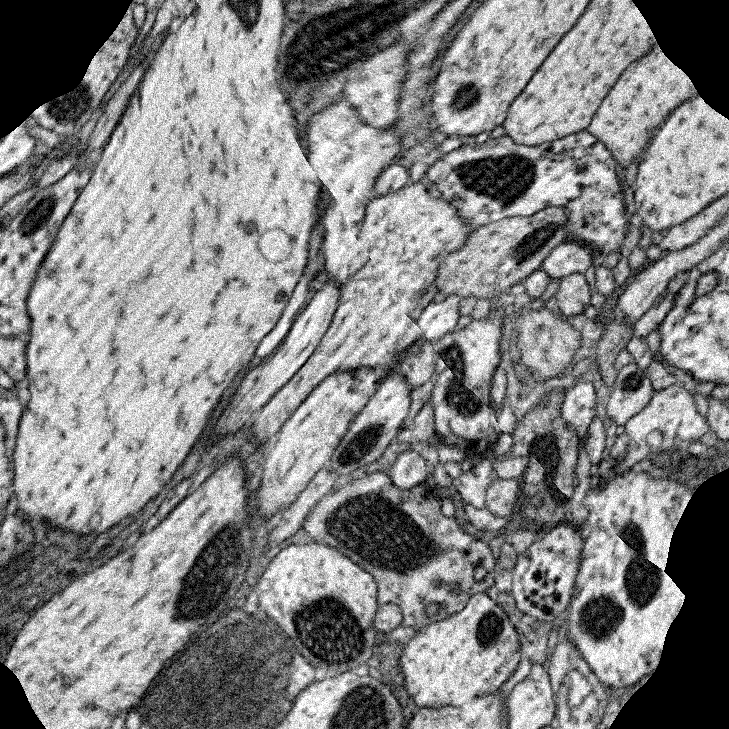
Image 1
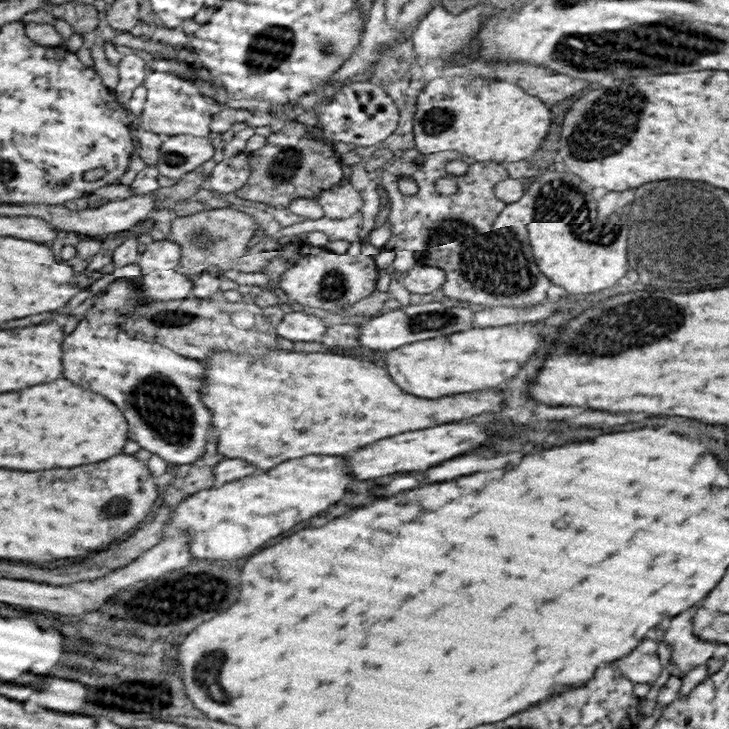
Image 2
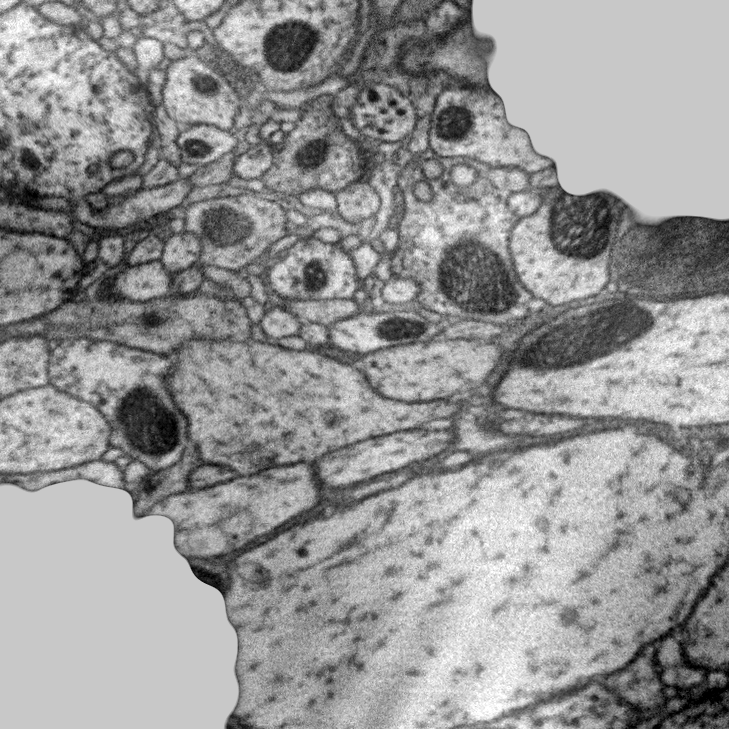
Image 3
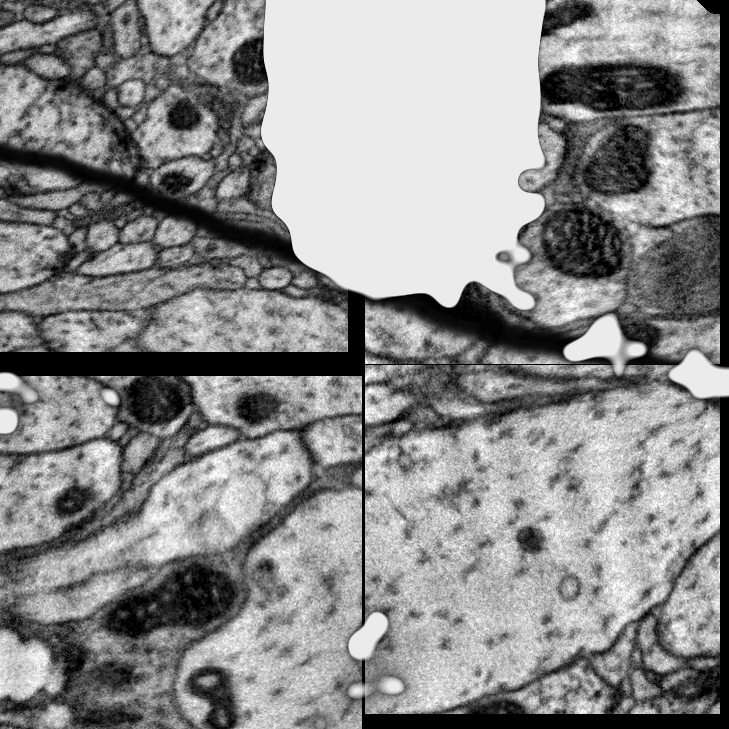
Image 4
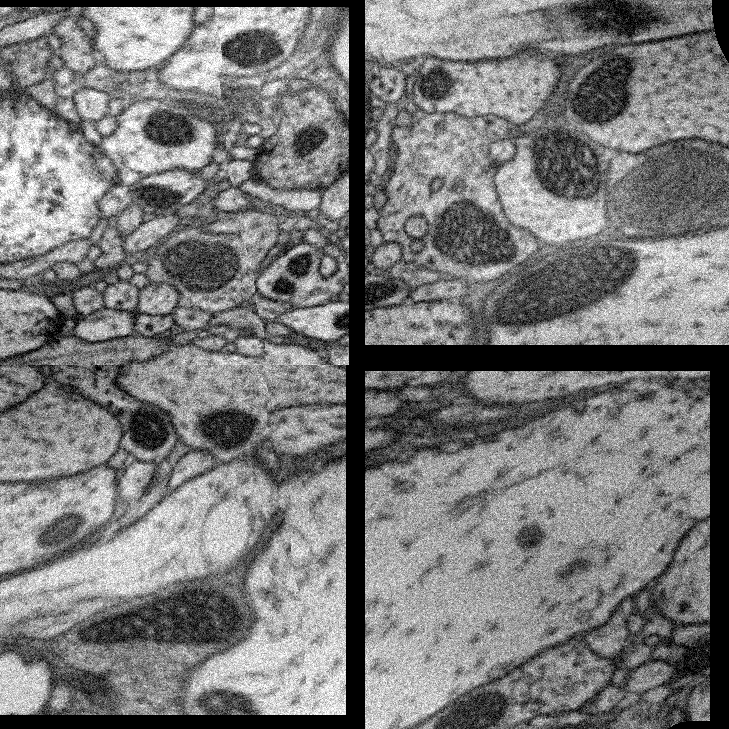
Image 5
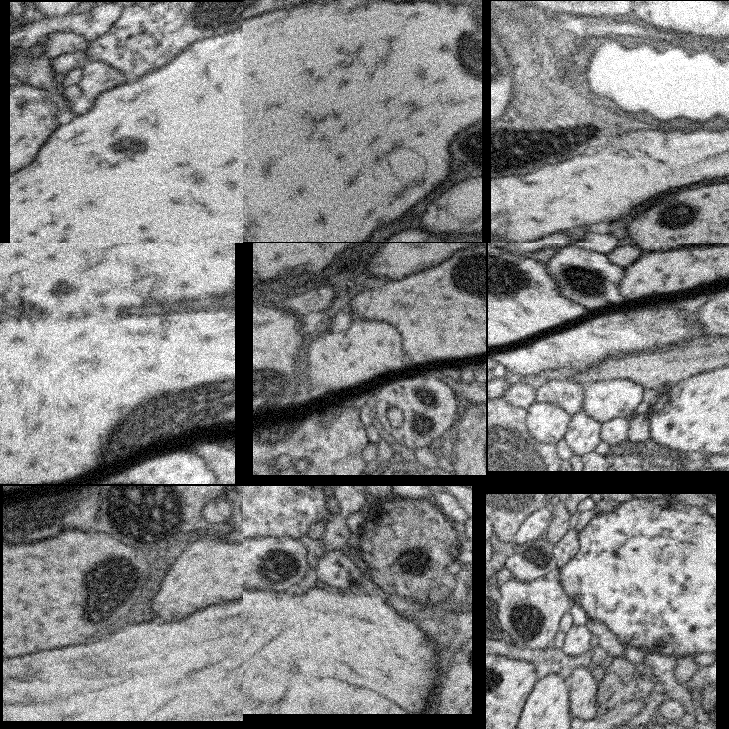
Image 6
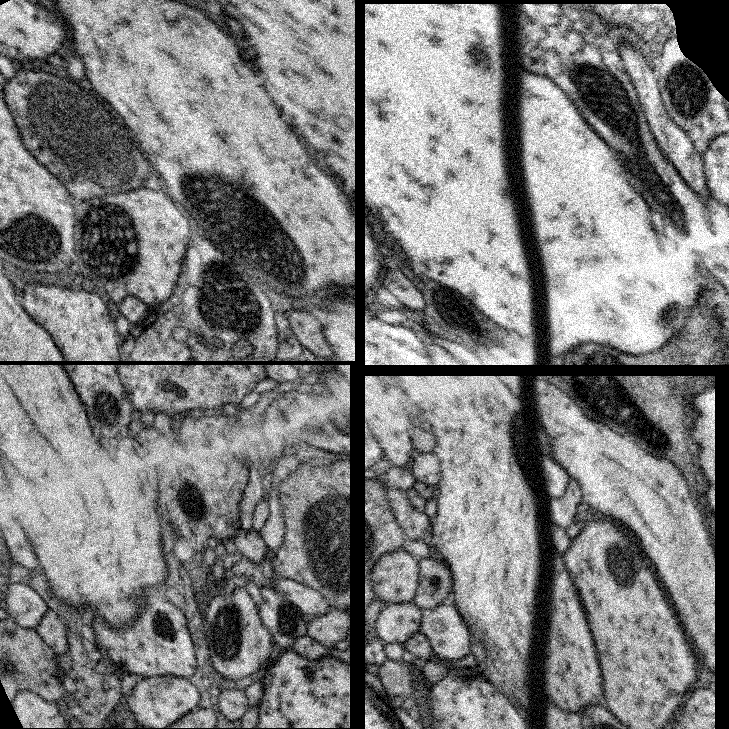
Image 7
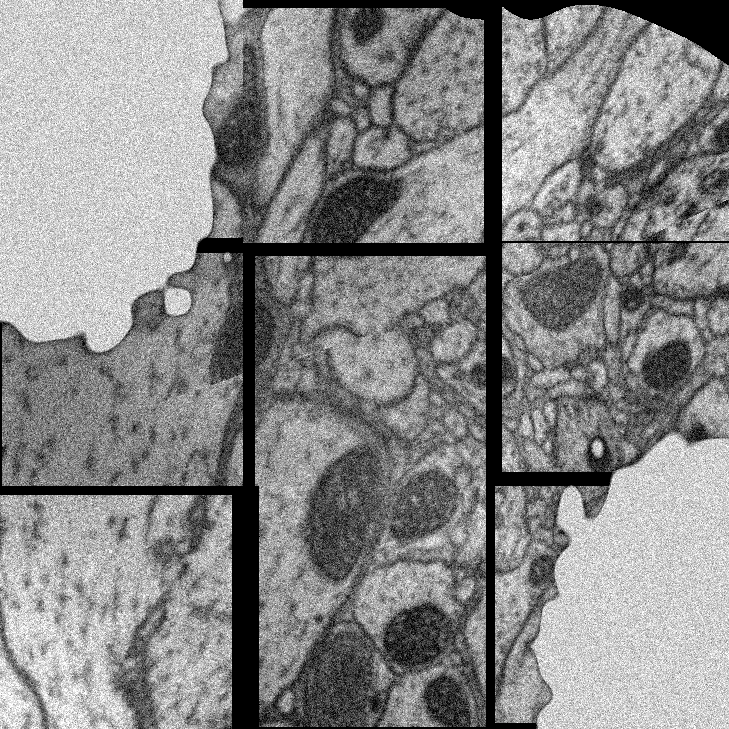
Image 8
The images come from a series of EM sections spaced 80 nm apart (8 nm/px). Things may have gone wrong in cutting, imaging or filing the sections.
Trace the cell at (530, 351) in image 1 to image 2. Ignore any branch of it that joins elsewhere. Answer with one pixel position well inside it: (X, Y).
(213, 242)

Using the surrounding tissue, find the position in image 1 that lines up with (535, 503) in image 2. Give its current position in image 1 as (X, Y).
(188, 381)

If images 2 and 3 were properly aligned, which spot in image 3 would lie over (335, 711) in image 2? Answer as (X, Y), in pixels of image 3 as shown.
(315, 710)

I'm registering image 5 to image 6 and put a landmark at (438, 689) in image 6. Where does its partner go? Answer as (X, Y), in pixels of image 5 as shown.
(300, 16)

